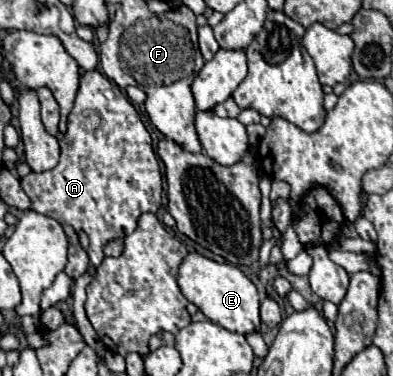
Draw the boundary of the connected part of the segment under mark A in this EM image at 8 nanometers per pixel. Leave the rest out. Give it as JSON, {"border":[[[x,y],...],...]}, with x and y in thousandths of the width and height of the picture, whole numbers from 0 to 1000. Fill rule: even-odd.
{"border":[[[221,189],[201,210],[201,242],[191,279],[170,311],[170,354],[155,380],[155,423],[140,449],[109,460],[74,460],[53,476],[53,497],[79,529],[79,556],[150,588],[155,598],[181,598],[191,614],[211,609],[232,652],[221,662],[232,710],[191,747],[186,769],[186,838],[196,870],[216,907],[262,944],[267,923],[247,907],[247,891],[216,838],[216,763],[226,758],[237,721],[262,694],[262,657],[272,641],[318,630],[349,604],[349,582],[364,561],[399,566],[410,551],[410,460],[399,412],[389,407],[384,359],[369,343],[354,301],[308,247],[303,226],[277,215],[252,189]],[[221,295],[247,295],[257,311],[257,338],[237,354],[216,354],[211,311]]]}

